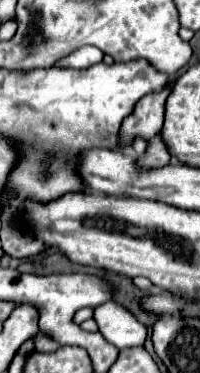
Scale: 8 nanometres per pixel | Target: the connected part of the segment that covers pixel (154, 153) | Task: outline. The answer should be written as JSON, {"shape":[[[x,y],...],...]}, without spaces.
{"shape":[[[155,136],[155,140],[149,140],[149,148],[147,148],[147,154],[141,156],[139,160],[143,160],[143,164],[151,164],[155,168],[161,168],[169,162],[169,152],[161,140],[161,136]]]}

